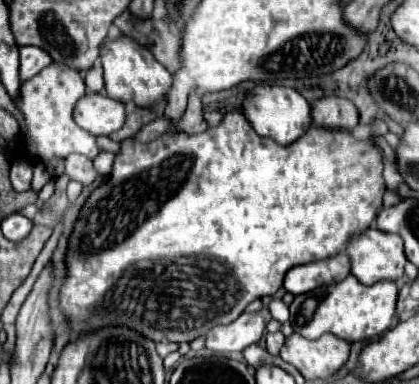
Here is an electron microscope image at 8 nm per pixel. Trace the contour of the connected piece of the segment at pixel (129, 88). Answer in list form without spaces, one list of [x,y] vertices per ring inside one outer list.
[[[127,36],[115,38],[109,42],[109,50],[105,56],[101,56],[103,70],[105,70],[105,90],[107,96],[121,100],[121,102],[135,102],[137,108],[151,108],[155,102],[167,96],[171,88],[171,76],[165,66],[161,66],[145,46],[137,46]]]

